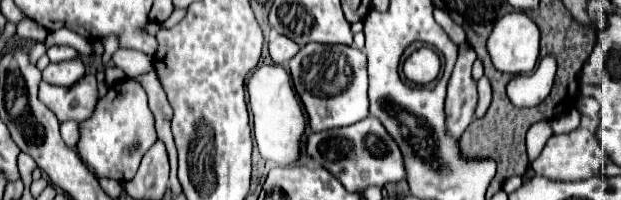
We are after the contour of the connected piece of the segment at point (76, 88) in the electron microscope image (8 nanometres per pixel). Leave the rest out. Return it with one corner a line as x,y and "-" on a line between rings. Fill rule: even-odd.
91,75
81,77
73,87
55,87
41,81
39,99
57,115
59,121
87,121
99,101
97,81

